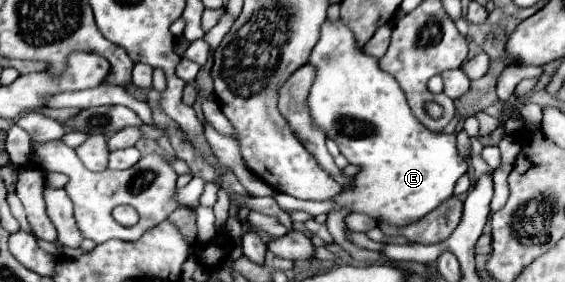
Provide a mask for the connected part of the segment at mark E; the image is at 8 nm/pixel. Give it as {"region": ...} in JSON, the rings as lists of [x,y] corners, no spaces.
{"region":[[[340,17],[334,19],[334,21],[332,21],[332,19],[326,19],[326,21],[322,23],[320,39],[318,39],[318,43],[314,45],[314,49],[312,49],[312,53],[310,53],[310,57],[308,57],[308,63],[314,65],[314,69],[316,69],[314,85],[310,87],[310,93],[308,93],[308,109],[310,109],[310,117],[312,117],[312,121],[314,121],[314,127],[316,127],[316,129],[322,129],[324,135],[326,135],[328,139],[332,139],[332,141],[346,141],[346,143],[338,143],[338,145],[340,145],[340,151],[346,155],[348,163],[360,165],[360,167],[362,167],[362,173],[358,173],[356,177],[353,177],[352,185],[350,185],[350,187],[343,188],[342,193],[340,193],[338,197],[329,201],[304,202],[287,194],[278,192],[274,198],[281,209],[284,209],[285,211],[301,210],[309,213],[312,217],[315,217],[320,214],[328,214],[334,209],[345,208],[354,211],[354,213],[366,213],[366,215],[370,215],[370,217],[374,217],[374,219],[382,219],[382,221],[388,221],[388,223],[392,223],[392,225],[406,225],[406,223],[416,221],[418,217],[424,217],[426,213],[430,213],[432,209],[436,209],[444,199],[448,199],[448,197],[452,195],[458,177],[464,175],[466,169],[468,169],[466,161],[464,161],[462,157],[458,157],[458,151],[456,151],[456,135],[448,135],[448,133],[432,133],[432,131],[428,131],[422,123],[418,123],[418,119],[412,115],[412,111],[410,111],[410,107],[408,107],[408,103],[406,103],[406,97],[404,97],[400,85],[394,81],[394,77],[390,77],[388,73],[384,73],[384,71],[380,69],[376,57],[366,55],[366,53],[358,47],[358,41],[354,41],[354,33],[350,33],[350,29],[346,29],[346,23],[342,23]]]}

